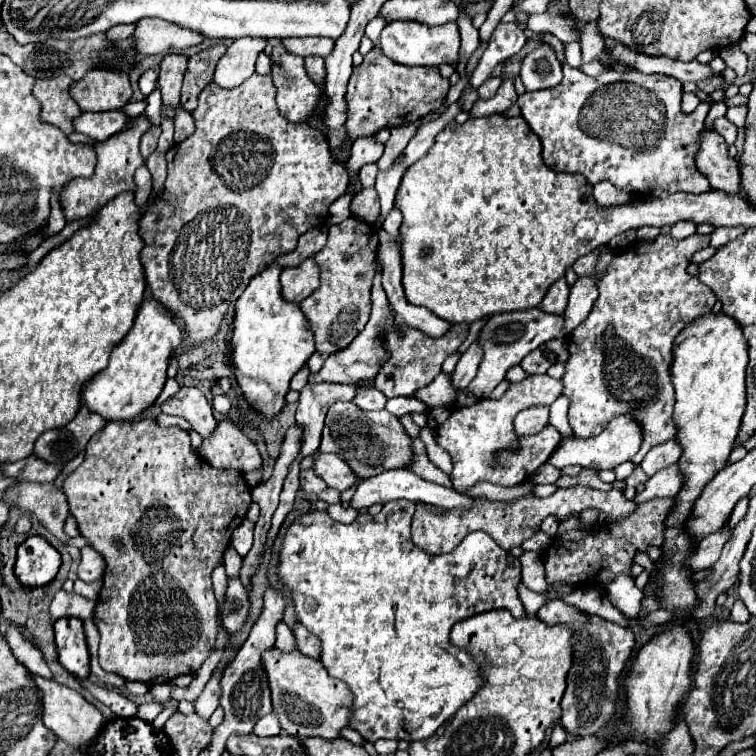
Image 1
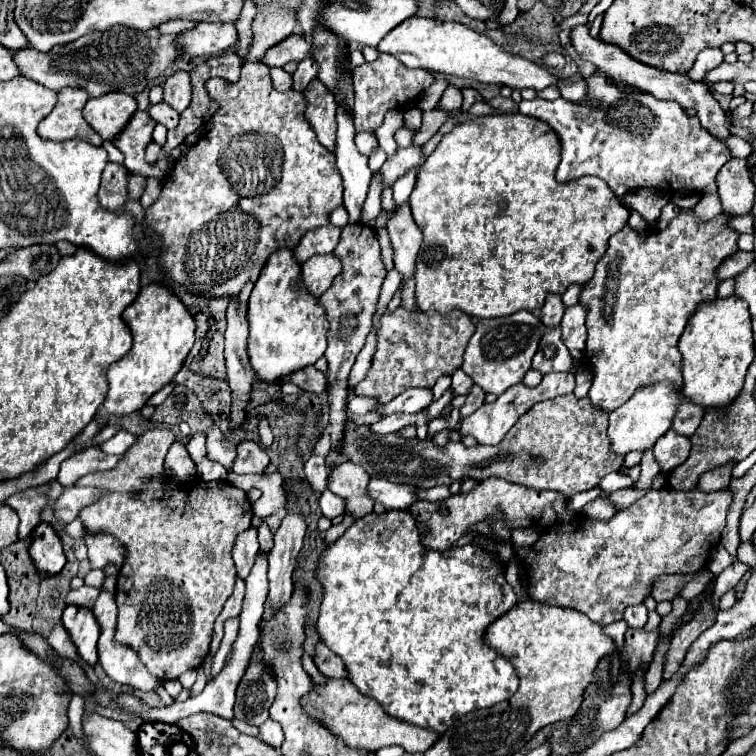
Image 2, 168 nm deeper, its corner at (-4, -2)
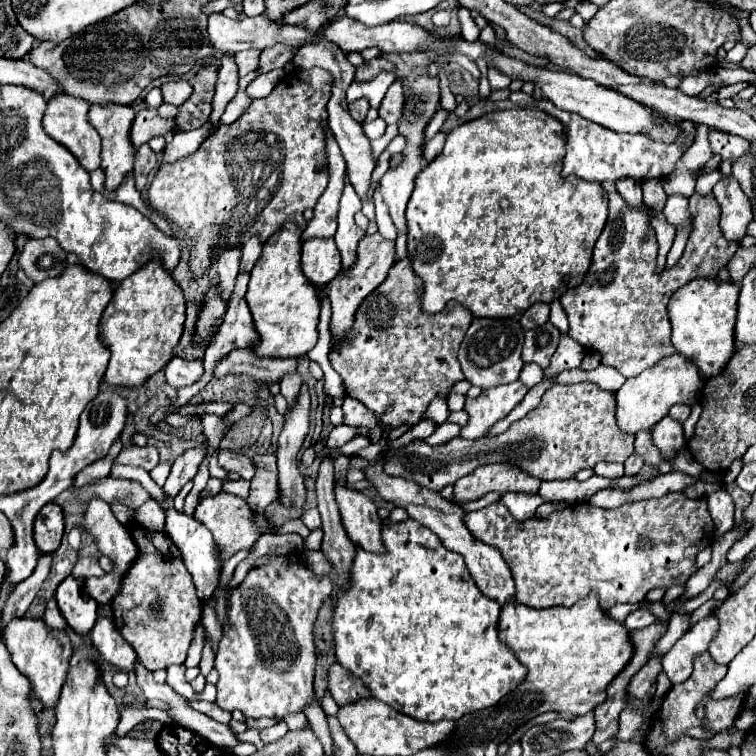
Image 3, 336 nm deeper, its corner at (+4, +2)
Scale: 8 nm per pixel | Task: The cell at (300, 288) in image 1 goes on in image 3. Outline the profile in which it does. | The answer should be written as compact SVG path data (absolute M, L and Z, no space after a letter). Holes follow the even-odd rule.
M312 237L302 245L302 271L318 287L330 283L340 273L340 251L336 241Z

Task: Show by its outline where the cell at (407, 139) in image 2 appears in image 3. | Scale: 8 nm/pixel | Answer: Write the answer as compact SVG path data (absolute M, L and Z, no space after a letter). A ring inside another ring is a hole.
M378 117L378 119L374 119L374 121L364 121L364 123L362 123L362 129L364 129L364 133L366 133L368 139L378 139L378 137L384 135L386 123L384 123L384 119Z

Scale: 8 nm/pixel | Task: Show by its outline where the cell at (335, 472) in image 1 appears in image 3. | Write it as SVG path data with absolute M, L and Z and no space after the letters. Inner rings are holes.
M336 485L336 503L340 507L342 525L352 543L364 551L382 555L386 547L380 539L382 519L378 517L376 505L366 495L348 489L346 485Z

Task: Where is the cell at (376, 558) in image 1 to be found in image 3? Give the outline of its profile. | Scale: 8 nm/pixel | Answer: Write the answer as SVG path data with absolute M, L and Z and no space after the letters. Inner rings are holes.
M408 519L404 523L382 527L382 539L388 549L386 555L374 555L366 553L362 549L356 549L356 557L352 563L352 587L342 593L334 607L334 639L336 639L336 657L342 667L352 671L356 677L364 681L364 685L372 691L372 695L392 709L418 719L418 721L442 721L442 719L460 719L466 713L474 713L486 707L496 705L506 693L514 691L524 679L526 679L526 667L516 659L514 651L508 649L504 643L500 643L498 637L498 619L500 619L500 605L484 595L480 595L476 583L472 583L472 575L466 569L464 557L456 555L454 551L448 551L438 535L428 531L428 527L416 523L414 519Z

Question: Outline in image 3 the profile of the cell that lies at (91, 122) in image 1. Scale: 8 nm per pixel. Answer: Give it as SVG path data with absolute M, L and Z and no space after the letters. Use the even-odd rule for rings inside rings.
M142 109L140 113L136 113L134 125L132 125L132 145L140 147L144 143L148 143L152 137L158 135L166 135L170 131L176 129L174 119L164 119L158 115L156 109Z

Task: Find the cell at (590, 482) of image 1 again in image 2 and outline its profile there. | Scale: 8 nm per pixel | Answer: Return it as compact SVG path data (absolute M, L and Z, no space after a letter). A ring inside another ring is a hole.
M572 393L536 403L532 411L526 411L516 421L502 443L494 447L476 445L472 449L452 441L446 447L436 447L430 439L406 439L400 433L376 435L370 431L370 425L356 425L352 421L352 413L348 413L340 453L348 457L348 461L364 467L370 477L386 477L394 483L410 483L422 489L450 485L452 481L464 477L502 477L510 483L526 485L532 489L554 489L564 495L574 495L598 487L604 475L620 471L624 463L622 457L610 453L606 427L608 413L594 409L588 397L576 399ZM532 455L542 455L546 461L536 467L536 463L530 461Z

